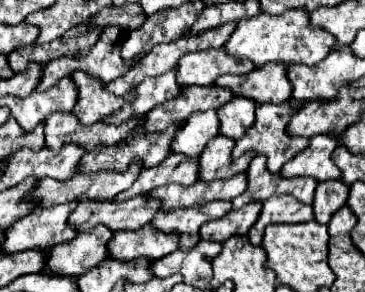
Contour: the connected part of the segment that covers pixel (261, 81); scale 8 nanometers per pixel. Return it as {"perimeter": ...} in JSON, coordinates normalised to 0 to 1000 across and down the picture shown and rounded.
{"perimeter":[[[737,212],[715,233],[699,233],[682,253],[660,253],[660,260],[605,260],[595,274],[595,288],[622,295],[638,308],[644,329],[671,329],[699,342],[704,356],[770,356],[786,349],[797,336],[803,315],[803,288],[786,267],[786,219],[770,212]]]}

